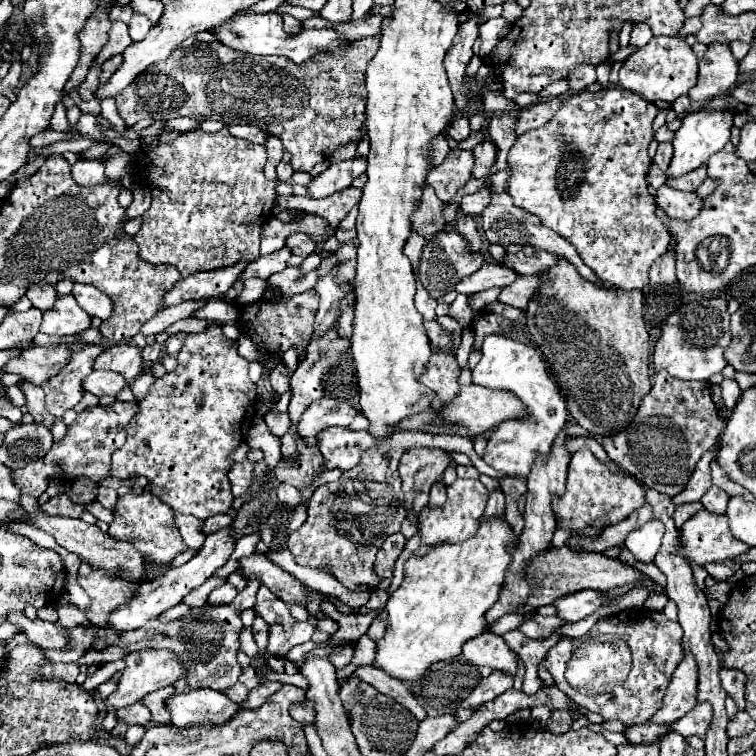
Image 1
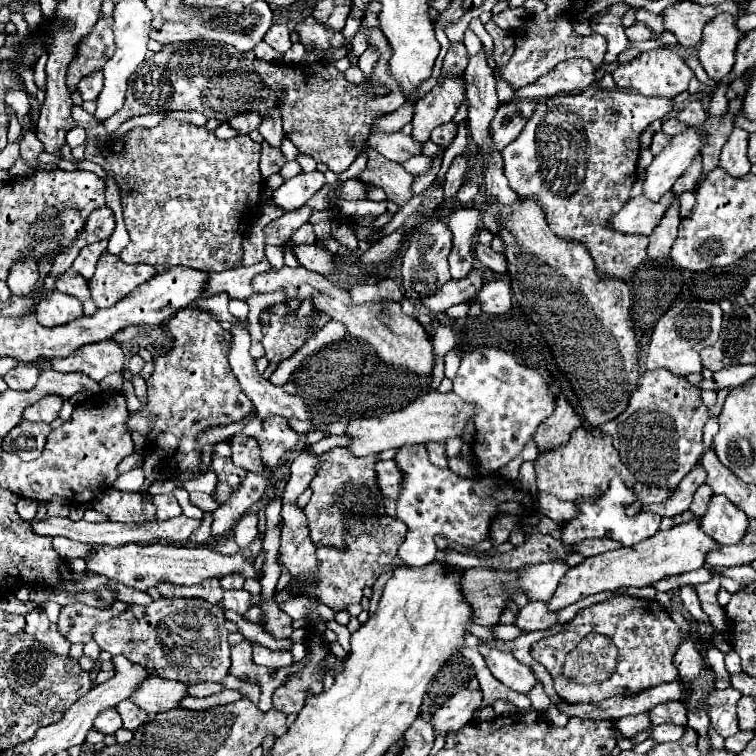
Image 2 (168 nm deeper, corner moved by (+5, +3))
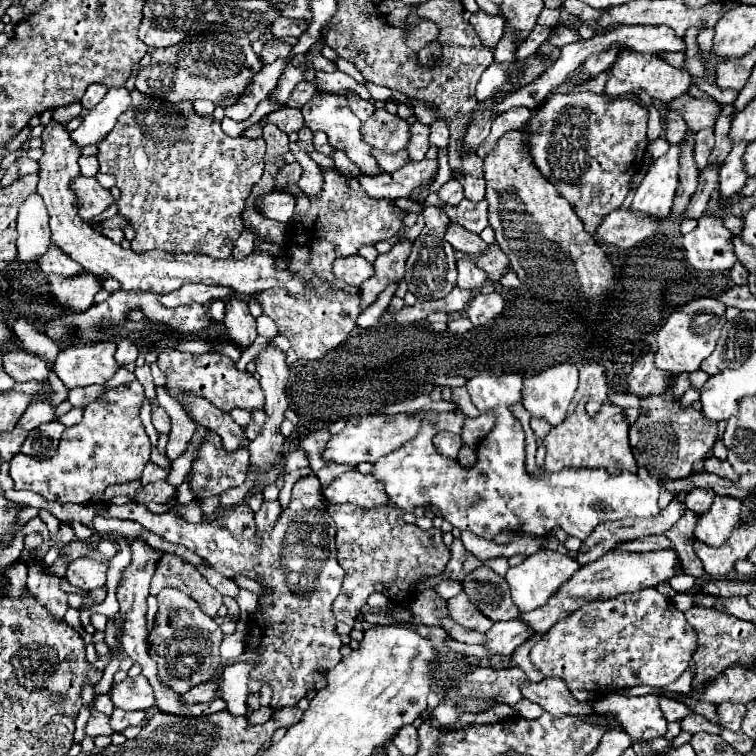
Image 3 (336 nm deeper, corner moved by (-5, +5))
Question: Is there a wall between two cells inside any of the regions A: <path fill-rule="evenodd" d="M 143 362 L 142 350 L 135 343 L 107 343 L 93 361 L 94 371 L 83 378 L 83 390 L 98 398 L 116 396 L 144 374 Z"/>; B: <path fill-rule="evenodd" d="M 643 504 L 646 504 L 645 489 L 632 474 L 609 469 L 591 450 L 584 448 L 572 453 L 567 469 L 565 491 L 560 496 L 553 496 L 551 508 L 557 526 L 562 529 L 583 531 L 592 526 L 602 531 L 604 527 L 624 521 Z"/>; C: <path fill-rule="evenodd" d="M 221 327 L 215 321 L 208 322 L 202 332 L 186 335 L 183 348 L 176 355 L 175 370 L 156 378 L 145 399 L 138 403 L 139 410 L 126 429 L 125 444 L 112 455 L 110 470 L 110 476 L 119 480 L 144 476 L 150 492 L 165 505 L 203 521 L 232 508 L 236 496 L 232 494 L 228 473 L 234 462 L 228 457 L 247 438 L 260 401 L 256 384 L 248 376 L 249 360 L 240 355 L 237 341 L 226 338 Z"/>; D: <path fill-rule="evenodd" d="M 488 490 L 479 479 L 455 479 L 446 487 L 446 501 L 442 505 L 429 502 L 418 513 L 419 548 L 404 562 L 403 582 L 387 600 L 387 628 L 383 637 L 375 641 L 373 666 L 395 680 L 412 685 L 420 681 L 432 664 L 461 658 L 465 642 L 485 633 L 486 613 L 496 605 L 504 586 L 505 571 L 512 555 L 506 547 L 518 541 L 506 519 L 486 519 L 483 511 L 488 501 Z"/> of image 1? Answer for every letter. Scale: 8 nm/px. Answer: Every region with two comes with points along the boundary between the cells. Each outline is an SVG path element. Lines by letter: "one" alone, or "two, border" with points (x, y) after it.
A: two, border (94, 370), (109, 369), (115, 371), (129, 383)
B: one
C: one
D: two, border (482, 516), (476, 531), (465, 540), (441, 543), (422, 556), (412, 556)

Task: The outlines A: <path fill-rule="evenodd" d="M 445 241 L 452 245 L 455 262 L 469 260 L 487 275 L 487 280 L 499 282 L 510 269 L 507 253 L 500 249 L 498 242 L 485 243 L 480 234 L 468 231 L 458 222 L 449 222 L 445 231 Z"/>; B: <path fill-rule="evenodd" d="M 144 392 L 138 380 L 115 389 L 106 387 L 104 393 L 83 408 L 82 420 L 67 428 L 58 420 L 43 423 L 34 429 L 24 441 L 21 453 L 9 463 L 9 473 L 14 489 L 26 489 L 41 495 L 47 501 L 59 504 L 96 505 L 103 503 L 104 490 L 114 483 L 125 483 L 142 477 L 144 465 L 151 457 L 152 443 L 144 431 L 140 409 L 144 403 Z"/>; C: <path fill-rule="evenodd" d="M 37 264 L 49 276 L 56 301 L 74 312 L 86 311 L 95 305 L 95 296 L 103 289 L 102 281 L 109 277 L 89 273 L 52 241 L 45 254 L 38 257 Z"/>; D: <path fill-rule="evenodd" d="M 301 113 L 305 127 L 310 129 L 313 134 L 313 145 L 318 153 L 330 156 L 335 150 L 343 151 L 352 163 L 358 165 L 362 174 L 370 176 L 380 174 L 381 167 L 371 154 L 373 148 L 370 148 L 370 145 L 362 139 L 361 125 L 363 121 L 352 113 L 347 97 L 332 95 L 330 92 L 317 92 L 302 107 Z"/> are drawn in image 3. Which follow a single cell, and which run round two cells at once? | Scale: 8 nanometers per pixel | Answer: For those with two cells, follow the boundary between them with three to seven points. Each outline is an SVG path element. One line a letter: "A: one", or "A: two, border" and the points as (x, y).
A: two, border (487, 244), (481, 253), (466, 253), (463, 250), (455, 250)
B: two, border (67, 428), (61, 434), (57, 449), (50, 458), (39, 460), (23, 452), (21, 453)
C: two, border (84, 270), (72, 276), (62, 276), (56, 273), (52, 273), (49, 276)
D: two, border (313, 134), (321, 131), (326, 136), (327, 142), (335, 149)

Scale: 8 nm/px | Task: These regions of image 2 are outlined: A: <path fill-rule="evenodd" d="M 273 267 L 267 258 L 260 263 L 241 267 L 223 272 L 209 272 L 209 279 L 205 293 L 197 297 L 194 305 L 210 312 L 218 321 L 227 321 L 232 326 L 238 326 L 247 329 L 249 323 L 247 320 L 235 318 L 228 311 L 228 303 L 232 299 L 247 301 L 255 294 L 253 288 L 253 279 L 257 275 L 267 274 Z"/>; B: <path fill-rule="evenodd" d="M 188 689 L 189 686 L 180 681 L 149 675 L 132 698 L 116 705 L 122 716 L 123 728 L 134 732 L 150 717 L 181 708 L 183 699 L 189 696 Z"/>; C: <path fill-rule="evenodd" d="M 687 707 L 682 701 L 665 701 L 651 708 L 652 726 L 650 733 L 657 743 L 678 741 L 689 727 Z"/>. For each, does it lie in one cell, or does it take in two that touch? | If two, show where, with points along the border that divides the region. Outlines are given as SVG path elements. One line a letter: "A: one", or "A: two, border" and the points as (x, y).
A: two, border (202, 295), (206, 296), (217, 292), (225, 292), (230, 298)
B: two, border (132, 698), (131, 700), (150, 716)
C: two, border (652, 726), (655, 724), (672, 723), (685, 727)

